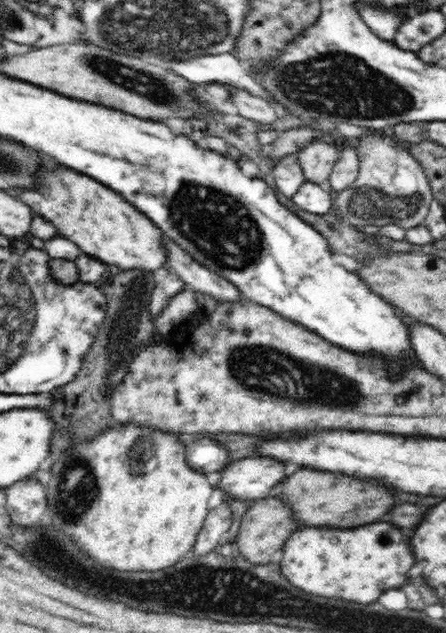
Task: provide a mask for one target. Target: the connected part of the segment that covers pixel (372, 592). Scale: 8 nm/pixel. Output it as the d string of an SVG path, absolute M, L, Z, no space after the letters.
M370 523L356 529L344 529L344 533L338 529L322 529L322 527L308 527L294 531L284 543L284 557L280 561L284 577L302 591L330 599L356 601L356 603L374 603L386 589L396 589L404 585L408 581L406 571L412 565L414 565L414 555L410 551L408 539L404 539L402 533L390 523Z

